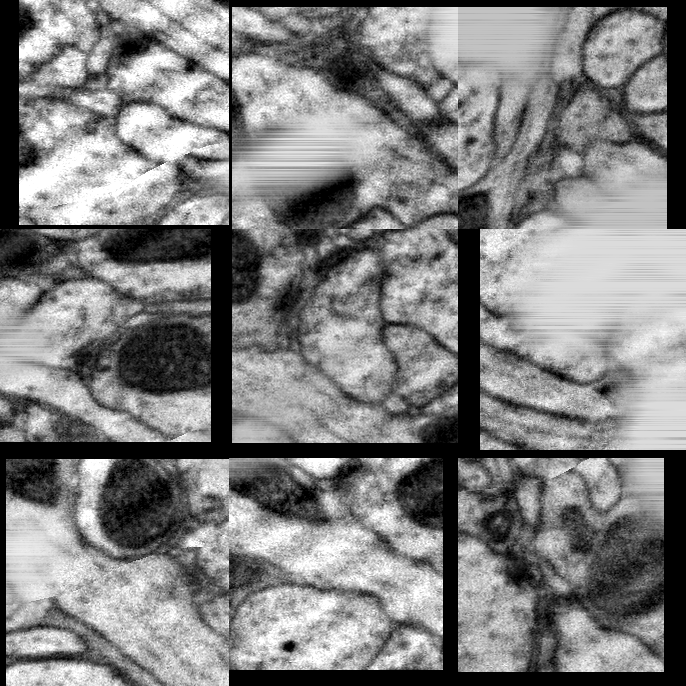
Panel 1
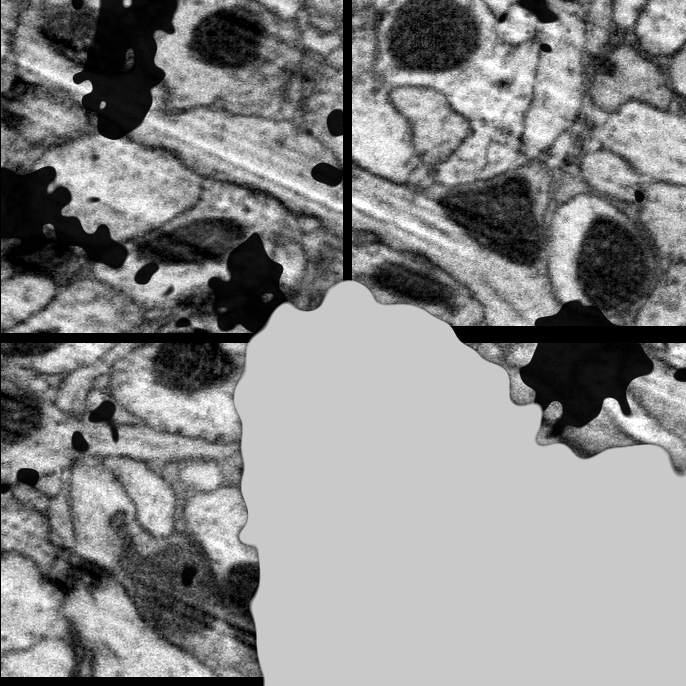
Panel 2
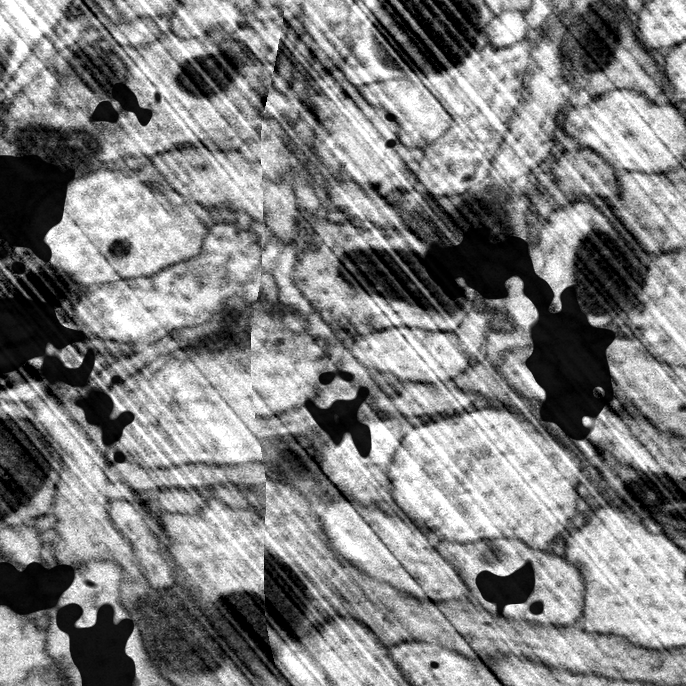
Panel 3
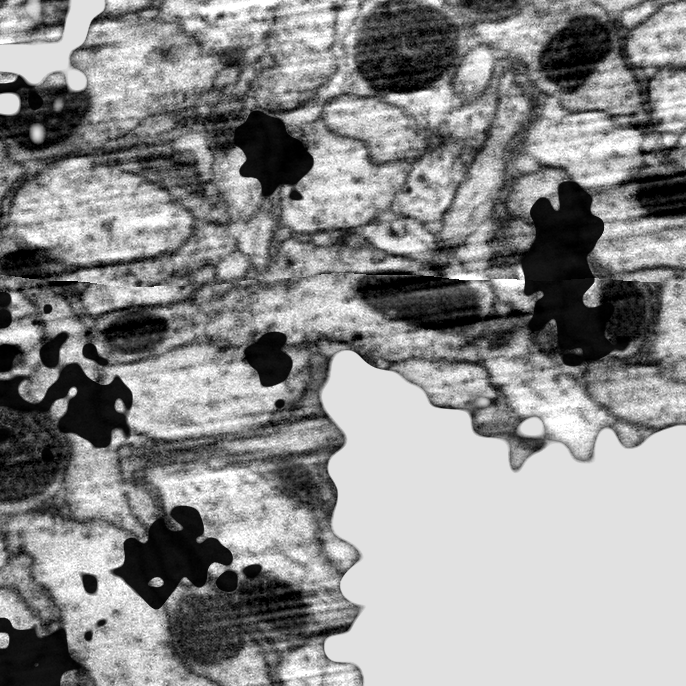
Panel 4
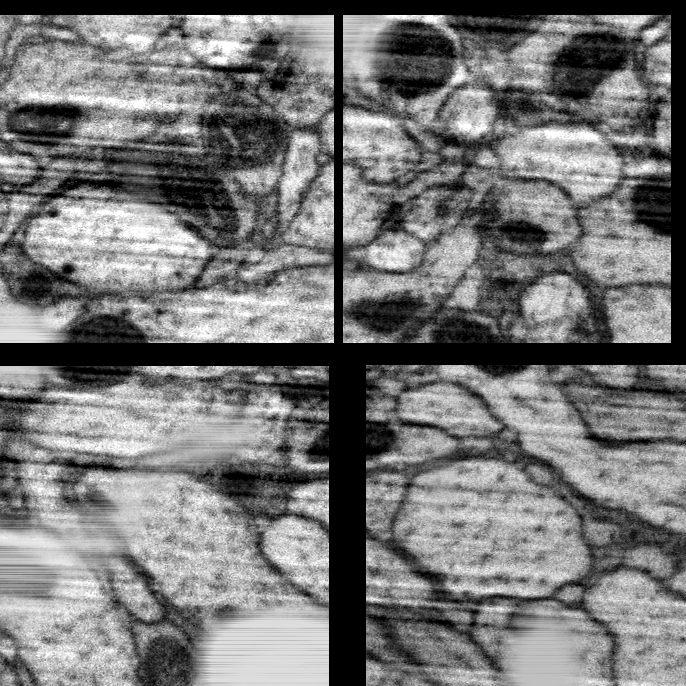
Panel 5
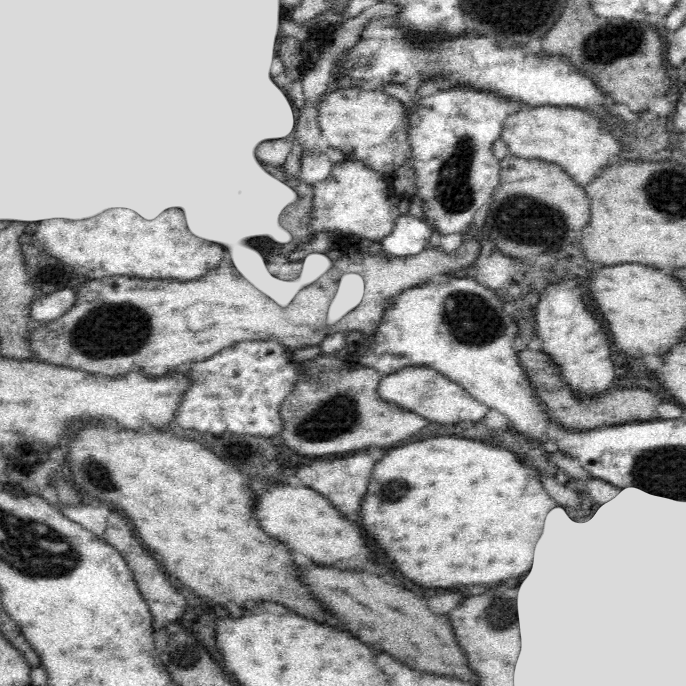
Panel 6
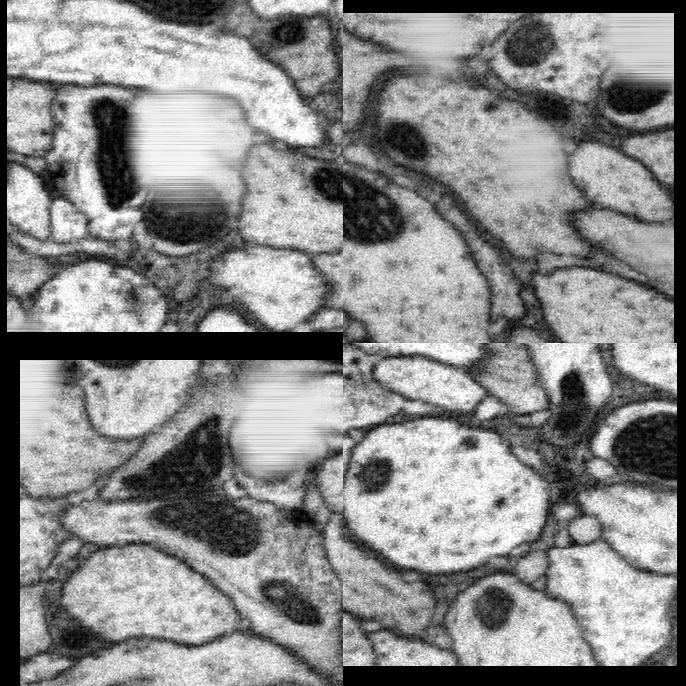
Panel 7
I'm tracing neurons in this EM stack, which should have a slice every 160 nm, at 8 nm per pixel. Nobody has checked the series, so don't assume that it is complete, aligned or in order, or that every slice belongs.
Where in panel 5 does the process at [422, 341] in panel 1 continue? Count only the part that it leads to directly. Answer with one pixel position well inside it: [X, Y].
[381, 149]

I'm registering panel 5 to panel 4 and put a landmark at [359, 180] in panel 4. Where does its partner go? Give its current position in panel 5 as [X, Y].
[365, 197]

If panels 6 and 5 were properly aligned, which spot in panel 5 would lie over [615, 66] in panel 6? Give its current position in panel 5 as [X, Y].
[599, 81]

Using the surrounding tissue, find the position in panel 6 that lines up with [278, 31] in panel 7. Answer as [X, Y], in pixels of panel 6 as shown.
[615, 43]

